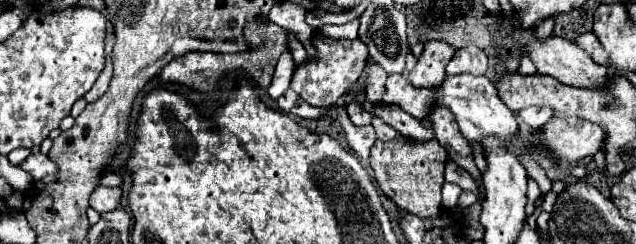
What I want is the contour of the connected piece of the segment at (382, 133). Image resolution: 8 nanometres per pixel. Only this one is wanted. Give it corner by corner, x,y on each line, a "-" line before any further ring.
374,117
374,119
372,119
372,125
374,125
374,129
376,129
376,137
378,137
378,139
382,139
382,141
390,141
390,139
404,137
404,135
402,135
402,133
398,133
396,129
390,129
386,123
382,123
382,119
378,119
378,117

